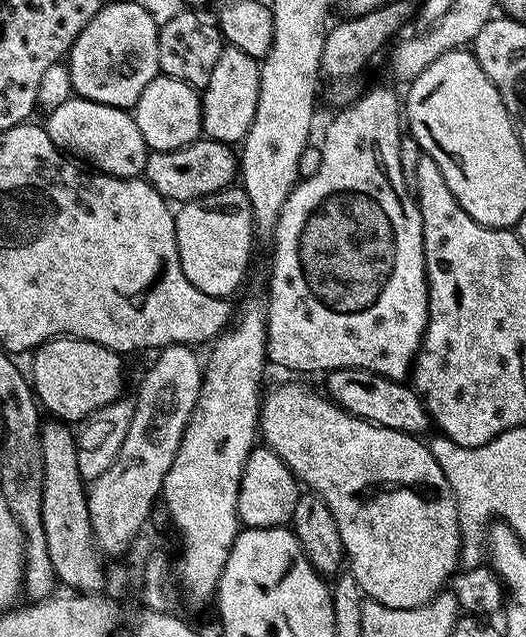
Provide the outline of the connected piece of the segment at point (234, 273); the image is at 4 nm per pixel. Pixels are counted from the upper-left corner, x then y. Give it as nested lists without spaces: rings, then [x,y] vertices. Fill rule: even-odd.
[[[233,185],[214,195],[204,195],[201,199],[192,199],[189,203],[180,204],[175,215],[177,221],[177,256],[183,265],[183,273],[187,273],[187,281],[195,285],[195,289],[203,289],[203,293],[218,297],[232,296],[232,291],[245,279],[245,270],[249,267],[249,258],[253,255],[255,244],[255,228],[253,214],[248,197],[240,186]]]

